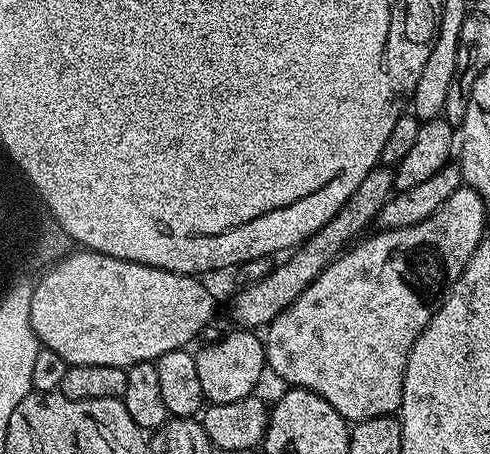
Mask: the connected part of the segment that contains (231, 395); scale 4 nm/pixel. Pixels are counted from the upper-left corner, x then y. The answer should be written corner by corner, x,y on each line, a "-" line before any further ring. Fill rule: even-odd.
233,330
227,336
206,344
194,352
196,374
200,374
203,397
210,404
236,402
236,398
255,395
262,372
267,371
266,346
263,337
254,330

